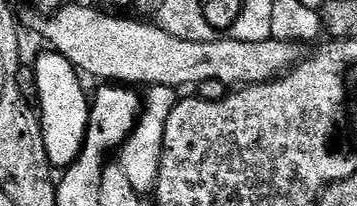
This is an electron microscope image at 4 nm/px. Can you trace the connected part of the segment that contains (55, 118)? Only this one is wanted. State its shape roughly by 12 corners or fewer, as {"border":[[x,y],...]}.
{"border":[[61,53],[33,61],[52,169],[79,157],[92,116],[81,73]]}

